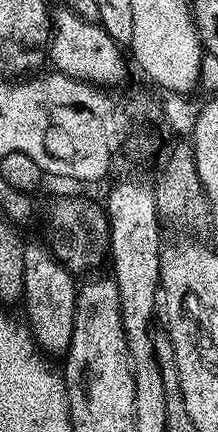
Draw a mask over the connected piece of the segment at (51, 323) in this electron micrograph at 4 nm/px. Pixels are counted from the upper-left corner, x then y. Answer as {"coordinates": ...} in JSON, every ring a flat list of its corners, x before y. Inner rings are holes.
{"coordinates":[[29,240,24,247,24,296,22,298,22,306,24,305,24,313,28,316,26,321,30,326,32,336,36,339,37,346,45,354,60,353,60,355,64,355,67,354,68,348,72,343,78,281,72,278,75,277,73,270,67,269,63,263,58,261,51,248,43,240,41,241]]}

